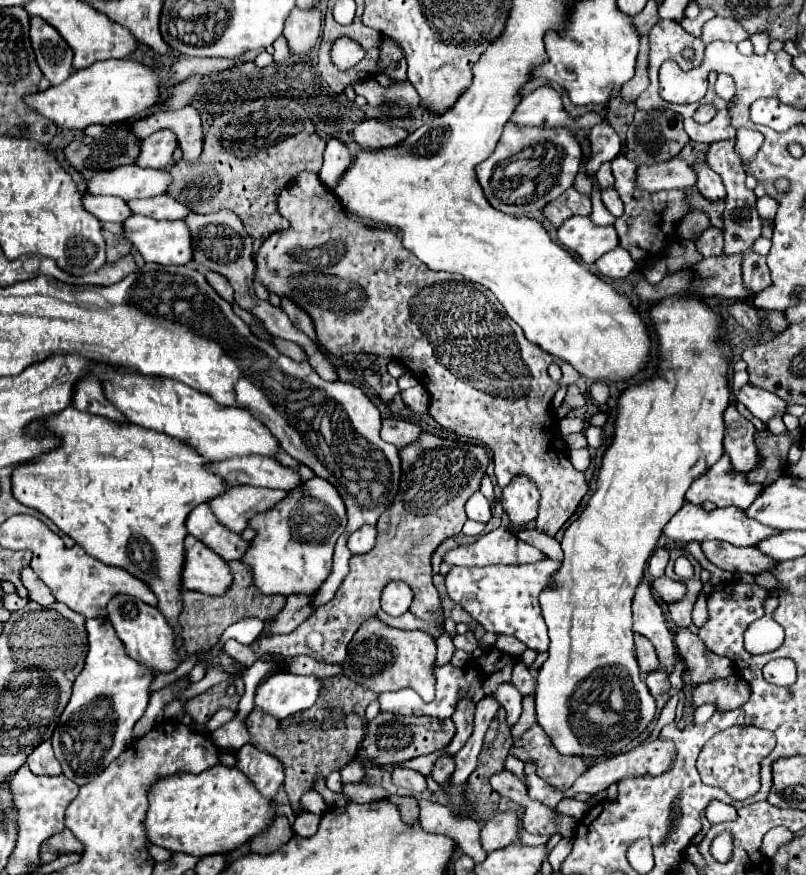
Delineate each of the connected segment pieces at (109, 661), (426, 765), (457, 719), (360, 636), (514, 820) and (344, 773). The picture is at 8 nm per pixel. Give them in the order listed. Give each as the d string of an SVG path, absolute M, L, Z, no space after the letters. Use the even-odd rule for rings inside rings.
M87 619L85 629L89 641L85 667L73 683L71 699L51 737L63 775L77 785L91 783L129 747L133 725L147 709L149 685L153 679L153 675L147 675L141 665L127 657L121 639L115 635L115 629L107 619Z
M435 753L433 757L415 757L411 761L405 761L403 765L397 765L397 767L409 767L409 769L417 769L421 775L429 775L431 773L431 767L433 767L433 761L441 757L441 753Z
M461 701L461 705L457 705L457 713L453 713L453 717L451 717L453 723L457 725L457 733L455 733L453 741L449 743L449 749L445 749L445 753L455 755L465 745L465 741L471 737L473 713L475 713L475 707L469 705L469 701Z
M377 617L367 619L355 633L349 643L347 659L343 663L343 673L351 681L373 689L375 693L397 691L411 687L415 689L423 701L431 701L435 697L435 641L431 635L423 631L401 631L381 623Z
M507 809L503 813L497 813L481 827L481 845L487 853L495 849L503 849L519 839L519 831L521 831L519 813Z
M355 759L353 763L349 763L349 765L345 765L341 769L341 777L343 777L343 783L363 781L363 777L365 777L365 765L359 759Z

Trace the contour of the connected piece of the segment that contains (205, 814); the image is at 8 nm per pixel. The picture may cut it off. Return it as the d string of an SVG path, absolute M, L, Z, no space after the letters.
M215 765L205 773L173 775L161 779L149 791L149 813L145 819L147 837L169 851L195 857L231 853L253 837L265 833L275 821L277 803L263 797L237 767Z

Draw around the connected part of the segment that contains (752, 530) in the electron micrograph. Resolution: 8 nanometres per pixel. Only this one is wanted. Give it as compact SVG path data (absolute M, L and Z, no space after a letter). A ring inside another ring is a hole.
M685 503L675 517L671 517L671 521L665 525L663 529L665 537L671 541L679 541L679 543L689 543L689 541L705 541L705 539L719 539L720 542L731 543L735 547L757 547L763 539L769 539L773 535L779 535L779 529L767 527L763 523L759 523L757 519L749 519L745 515L745 511L737 509L737 507L723 507L723 509L713 509L713 511L705 511L701 505L693 505L693 503Z

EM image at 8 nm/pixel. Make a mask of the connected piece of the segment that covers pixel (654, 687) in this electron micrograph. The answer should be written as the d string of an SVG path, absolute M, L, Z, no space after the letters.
M665 671L647 673L647 677L645 677L645 683L647 683L647 687L649 687L649 691L651 691L651 695L653 695L653 697L667 693L667 691L669 691L669 687L671 687L671 683L669 683L669 677L667 677L667 673L665 673Z

